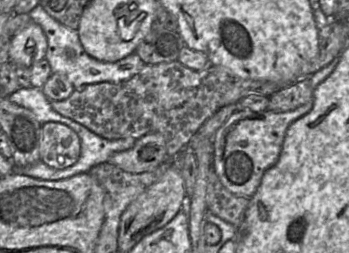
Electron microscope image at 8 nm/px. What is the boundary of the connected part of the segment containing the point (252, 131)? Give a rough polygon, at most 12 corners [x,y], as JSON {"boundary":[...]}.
{"boundary":[[312,107],[245,109],[214,136],[213,166],[252,197],[288,127]]}

